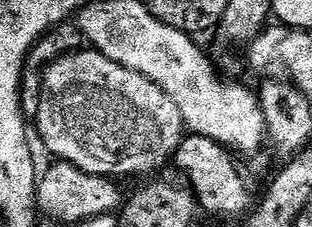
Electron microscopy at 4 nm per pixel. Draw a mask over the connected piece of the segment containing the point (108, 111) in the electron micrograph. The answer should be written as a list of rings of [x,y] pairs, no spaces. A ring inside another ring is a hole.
[[[91,48],[67,54],[44,70],[42,96],[34,126],[40,129],[40,138],[53,154],[53,159],[101,176],[148,174],[151,170],[160,170],[175,159],[176,150],[186,137],[178,104],[174,104],[158,84],[146,80],[146,76],[138,72],[130,72],[130,68],[122,68],[122,64],[114,64],[114,60]]]

